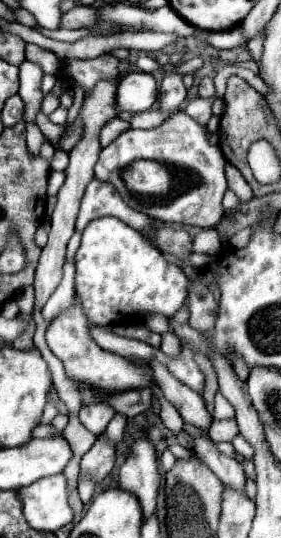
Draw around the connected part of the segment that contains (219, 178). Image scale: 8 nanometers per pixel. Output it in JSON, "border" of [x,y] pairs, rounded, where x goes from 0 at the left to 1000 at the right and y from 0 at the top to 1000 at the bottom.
{"border":[[[630,208],[587,230],[573,230],[559,238],[537,238],[537,242],[452,242],[416,260],[402,260],[381,275],[359,279],[352,297],[338,305],[338,331],[359,335],[359,338],[402,342],[409,353],[431,361],[431,368],[452,379],[466,379],[473,387],[488,387],[488,390],[523,398],[537,387],[523,387],[509,379],[495,383],[466,368],[466,361],[445,349],[445,342],[431,338],[431,316],[445,309],[459,309],[459,301],[473,301],[488,294],[530,294],[530,297],[559,297],[559,301],[587,301],[587,305],[623,305],[637,312],[673,312],[701,327],[694,346],[680,346],[673,357],[651,357],[651,361],[616,368],[616,398],[566,398],[566,401],[587,401],[594,413],[616,413],[616,416],[673,416],[673,420],[708,420],[708,424],[772,420],[772,413],[801,398],[801,390],[786,383],[786,372],[794,372],[794,361],[808,353],[801,320],[794,320],[808,297],[801,297],[801,290],[794,290],[779,271],[751,271],[737,264],[730,234],[701,230],[658,208]]]}

